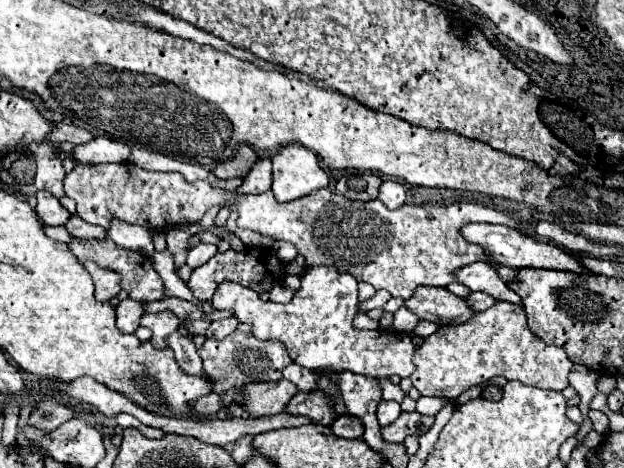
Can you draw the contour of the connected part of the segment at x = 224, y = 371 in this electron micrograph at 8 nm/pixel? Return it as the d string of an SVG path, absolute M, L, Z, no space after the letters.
M232 332L224 340L206 340L206 344L198 350L198 354L204 360L206 376L214 382L214 392L224 394L230 388L246 386L250 382L278 382L282 380L282 370L292 364L292 358L284 350L282 342L262 342L254 338L252 334L244 332Z

